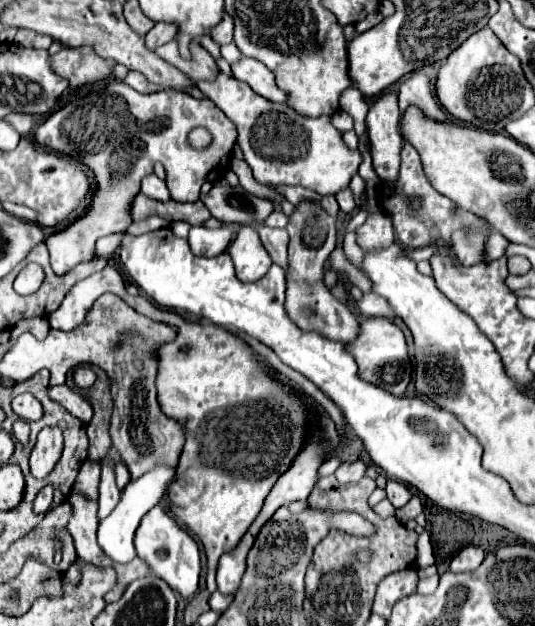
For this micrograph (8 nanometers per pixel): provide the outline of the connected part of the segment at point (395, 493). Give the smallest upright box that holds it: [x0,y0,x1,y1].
[387,480,411,508]

